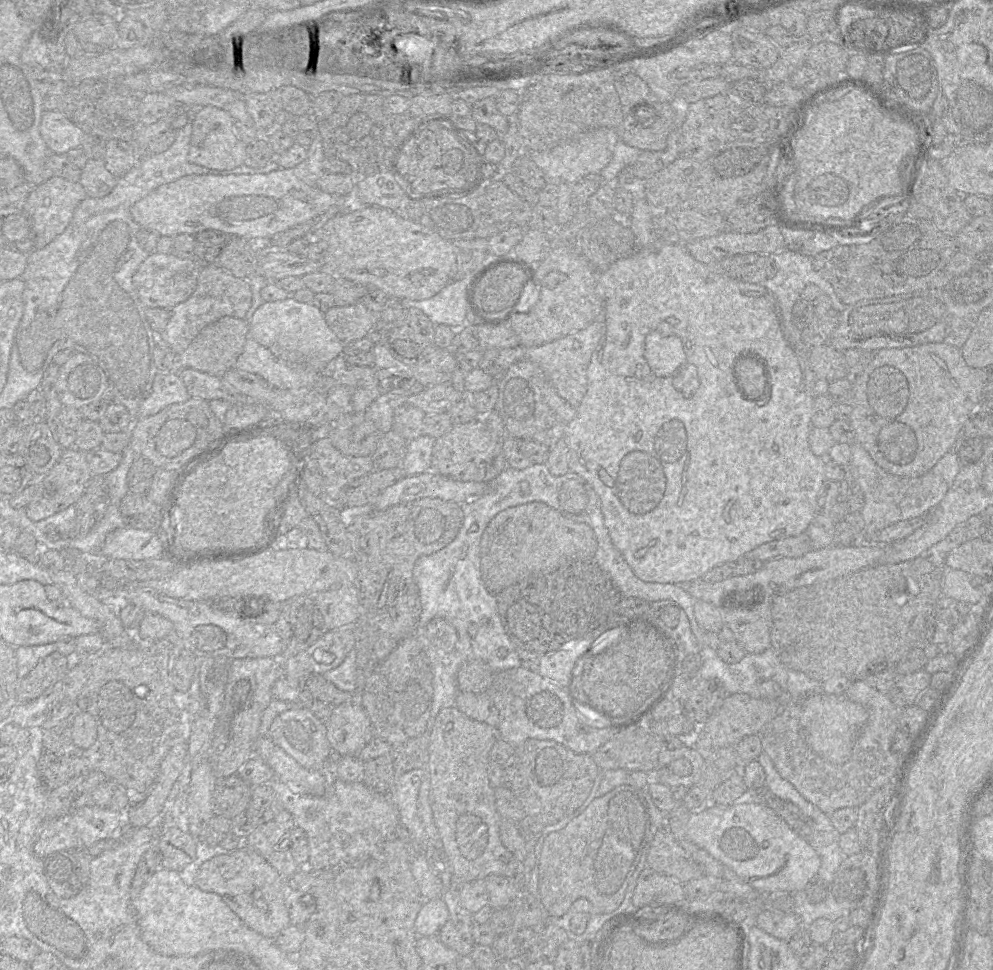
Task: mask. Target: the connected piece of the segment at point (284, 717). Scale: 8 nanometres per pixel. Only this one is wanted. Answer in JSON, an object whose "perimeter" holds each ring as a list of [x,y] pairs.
{"perimeter":[[[294,708],[282,712],[273,720],[268,736],[301,766],[326,771],[326,759],[332,750],[327,739],[326,726],[324,721],[317,718],[308,708]]]}

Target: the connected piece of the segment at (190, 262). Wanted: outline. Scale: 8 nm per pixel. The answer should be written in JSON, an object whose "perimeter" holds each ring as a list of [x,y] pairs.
{"perimeter":[[[152,252],[133,275],[133,284],[141,302],[148,308],[172,309],[187,300],[195,291],[202,267],[195,259],[184,259],[175,254]]]}

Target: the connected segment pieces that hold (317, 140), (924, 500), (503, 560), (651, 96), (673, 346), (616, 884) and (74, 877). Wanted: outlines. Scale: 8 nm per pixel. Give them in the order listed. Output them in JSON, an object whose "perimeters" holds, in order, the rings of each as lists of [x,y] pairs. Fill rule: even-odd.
{"perimeters":[[[[317,130],[308,147],[307,158],[293,168],[281,168],[266,174],[184,176],[174,182],[159,186],[136,202],[131,207],[131,216],[141,229],[155,230],[161,236],[196,235],[205,230],[218,230],[255,244],[267,242],[292,227],[311,220],[328,220],[351,207],[351,197],[328,194],[318,188],[317,182],[325,173],[324,158],[321,136]]],[[[857,443],[851,445],[852,474],[864,494],[860,513],[864,520],[864,541],[869,535],[900,521],[914,519],[929,513],[944,498],[961,469],[955,452],[946,453],[937,464],[920,477],[899,477],[883,470]]],[[[543,502],[518,505],[498,513],[484,530],[480,541],[481,576],[487,590],[497,595],[529,576],[551,573],[568,561],[591,560],[597,547],[595,532],[588,524],[575,522]]],[[[633,72],[616,78],[614,86],[619,96],[624,116],[630,114],[634,107],[639,104],[659,101],[648,85]]],[[[656,330],[645,338],[645,359],[658,377],[666,378],[673,376],[687,362],[682,340]]],[[[623,784],[605,795],[595,798],[582,814],[573,819],[564,829],[550,833],[543,842],[538,871],[538,891],[539,901],[545,912],[550,916],[562,916],[569,910],[572,903],[579,898],[588,900],[593,907],[594,913],[606,914],[614,912],[624,899],[630,878],[632,877],[642,854],[648,851],[656,832],[663,827],[665,827],[665,813],[653,803],[647,789],[635,788],[628,784]]],[[[57,851],[43,859],[44,875],[52,891],[61,898],[70,898],[82,888],[81,869],[72,852]]]]}

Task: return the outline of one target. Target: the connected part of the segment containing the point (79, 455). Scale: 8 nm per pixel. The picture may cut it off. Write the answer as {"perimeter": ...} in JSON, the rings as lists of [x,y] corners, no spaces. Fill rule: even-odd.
{"perimeter":[[[75,447],[64,449],[61,458],[44,476],[38,476],[35,483],[35,495],[26,507],[26,514],[32,521],[46,519],[71,505],[81,497],[87,483],[92,477],[85,452]]]}

